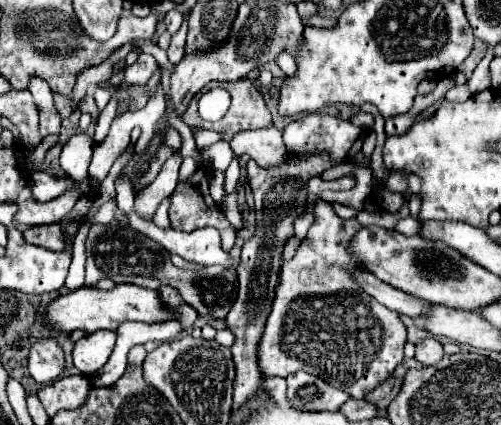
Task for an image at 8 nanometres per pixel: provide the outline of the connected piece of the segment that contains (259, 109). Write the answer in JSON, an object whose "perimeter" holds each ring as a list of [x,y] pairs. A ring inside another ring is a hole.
{"perimeter":[[[236,80],[236,82],[220,82],[220,88],[228,88],[232,96],[230,110],[218,122],[206,122],[198,114],[198,98],[208,90],[214,88],[216,82],[206,86],[198,96],[192,98],[188,110],[184,112],[184,120],[194,120],[194,126],[204,126],[224,134],[224,140],[230,140],[240,130],[258,130],[272,124],[272,114],[268,112],[262,94],[256,90],[256,84],[250,80]]]}

